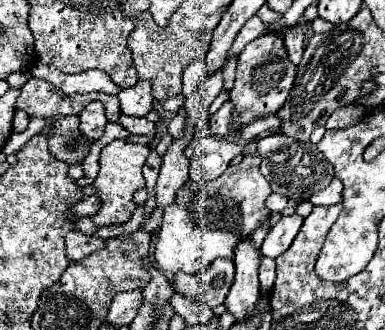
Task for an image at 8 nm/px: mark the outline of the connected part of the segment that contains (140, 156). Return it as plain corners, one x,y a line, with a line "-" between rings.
117,139
111,141
109,145
105,145
101,149
101,159
99,159
99,175
93,181
95,187
95,195
101,201
101,209
99,213
95,213
91,219
97,227
103,225
115,225
115,223
127,223
135,211
135,203
133,203
133,193
145,187
145,179
141,173
143,163
149,157
149,147
147,145
137,145
137,143
129,143
125,139

